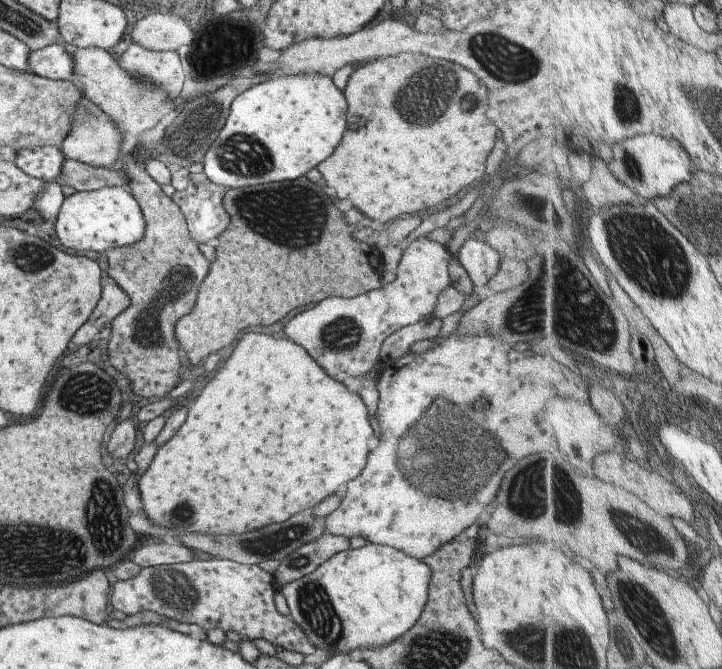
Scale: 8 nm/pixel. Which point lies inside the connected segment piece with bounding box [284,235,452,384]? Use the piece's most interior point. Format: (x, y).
(344, 335)

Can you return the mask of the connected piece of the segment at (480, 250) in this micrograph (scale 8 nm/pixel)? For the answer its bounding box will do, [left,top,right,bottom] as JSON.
[457,238,502,288]

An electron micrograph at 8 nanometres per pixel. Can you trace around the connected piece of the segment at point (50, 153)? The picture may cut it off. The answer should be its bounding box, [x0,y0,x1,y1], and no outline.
[14,146,64,181]

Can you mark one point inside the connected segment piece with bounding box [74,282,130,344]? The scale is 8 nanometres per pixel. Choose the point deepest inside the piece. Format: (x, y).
(113, 301)

